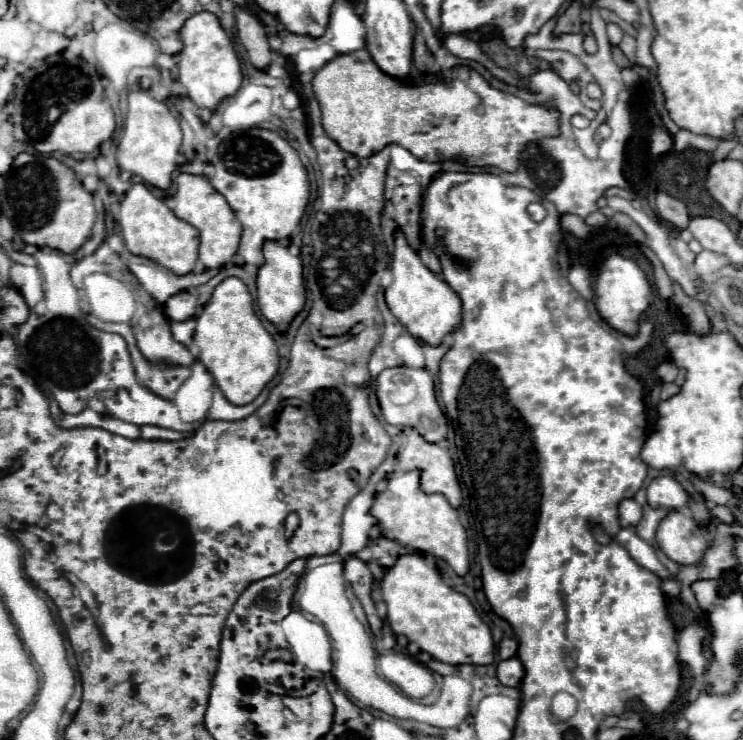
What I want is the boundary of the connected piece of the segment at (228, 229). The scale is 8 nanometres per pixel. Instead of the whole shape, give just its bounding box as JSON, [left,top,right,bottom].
[174,174,242,268]

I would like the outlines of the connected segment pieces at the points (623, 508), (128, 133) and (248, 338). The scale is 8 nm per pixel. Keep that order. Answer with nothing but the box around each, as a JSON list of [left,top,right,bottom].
[[618,498,642,528],[116,88,182,188],[194,276,278,406]]

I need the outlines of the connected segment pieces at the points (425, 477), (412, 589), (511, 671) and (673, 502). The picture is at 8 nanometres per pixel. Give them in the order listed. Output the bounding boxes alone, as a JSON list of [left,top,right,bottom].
[[398,430,462,508],[382,554,494,664],[498,658,524,688],[650,476,688,508]]

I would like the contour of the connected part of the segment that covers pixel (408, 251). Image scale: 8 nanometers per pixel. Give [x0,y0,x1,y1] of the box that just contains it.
[386,230,462,344]

